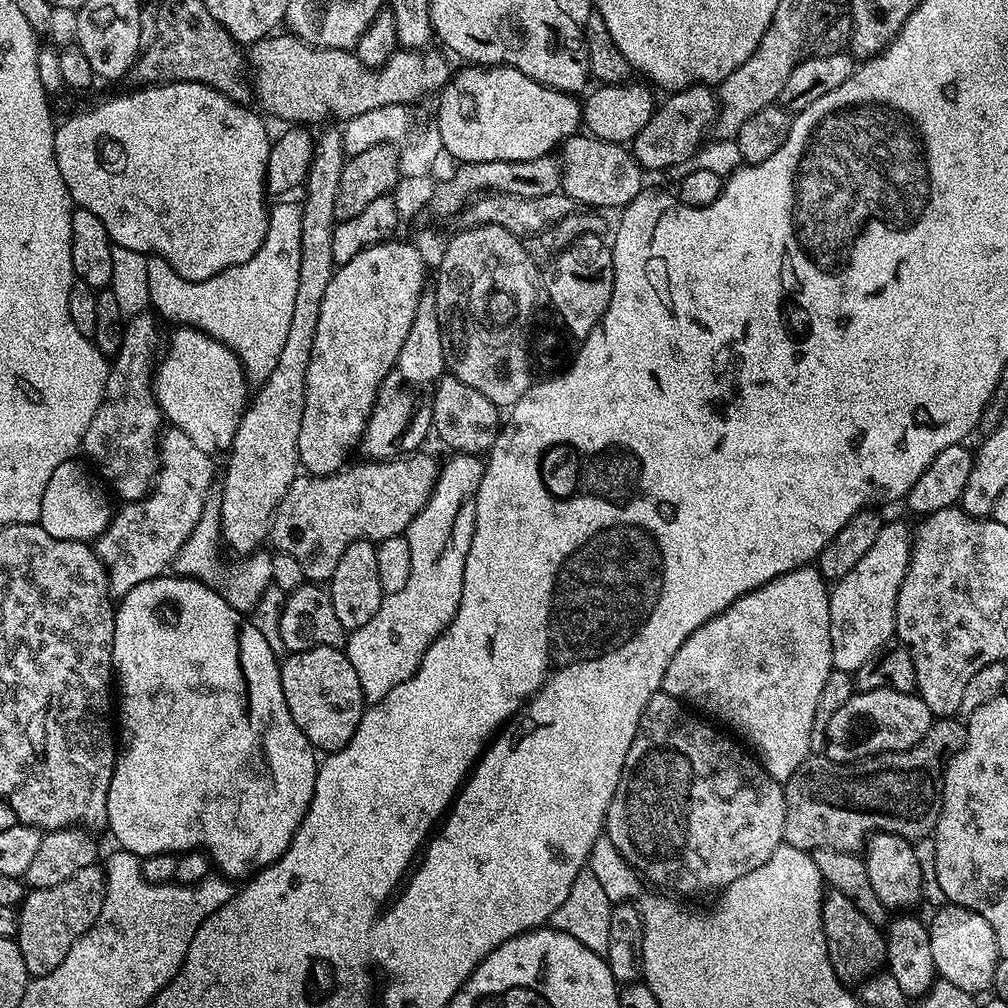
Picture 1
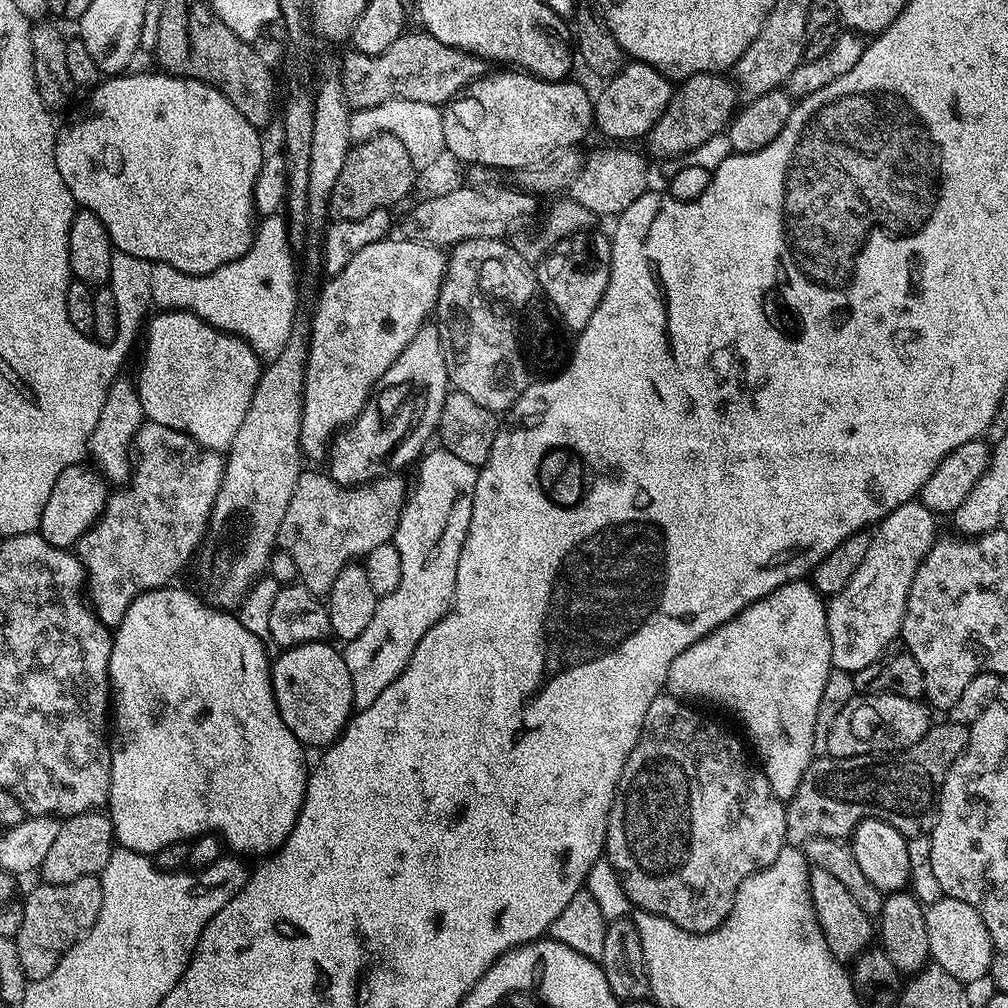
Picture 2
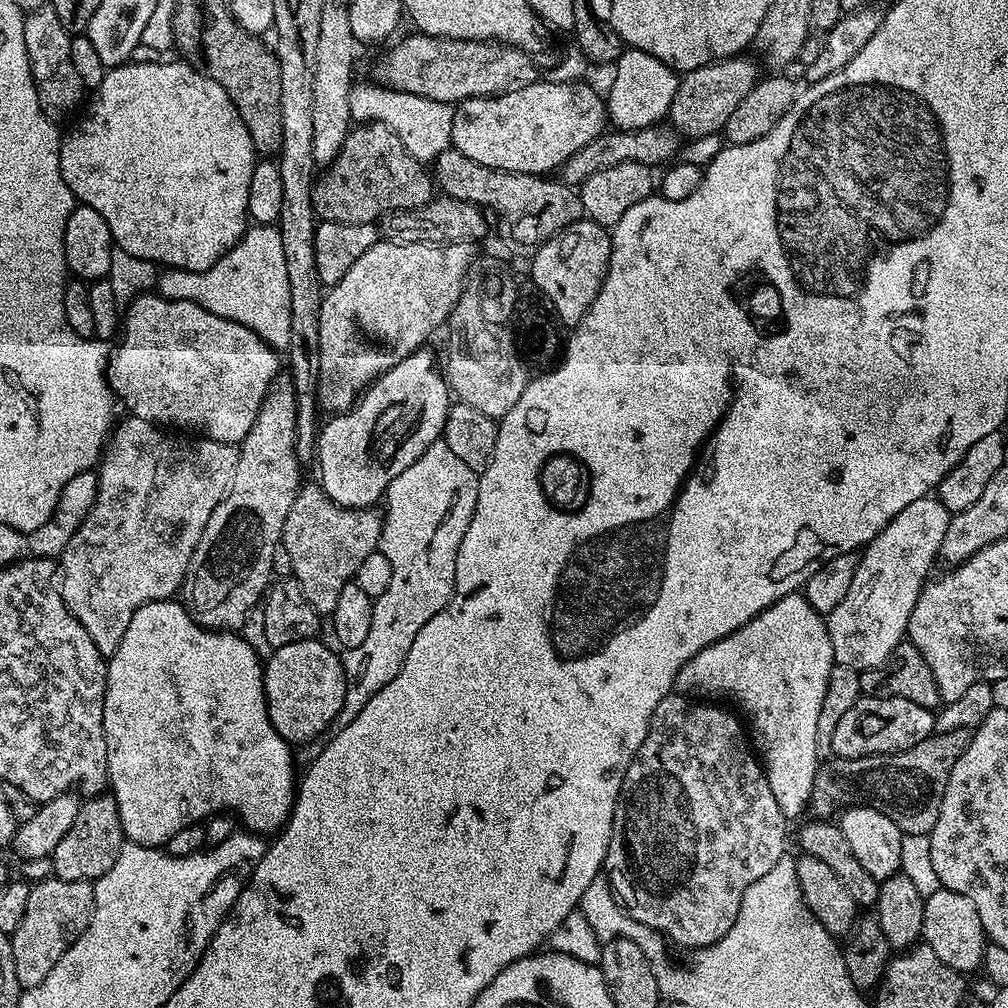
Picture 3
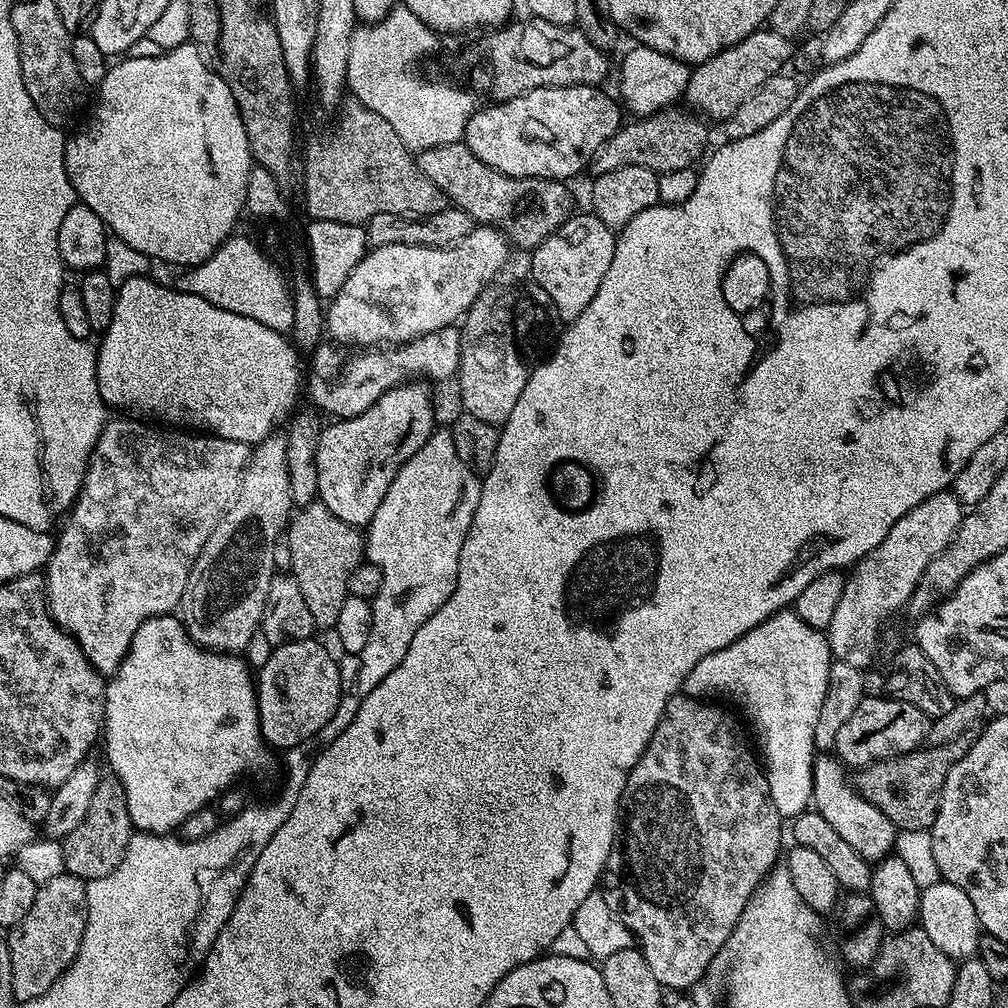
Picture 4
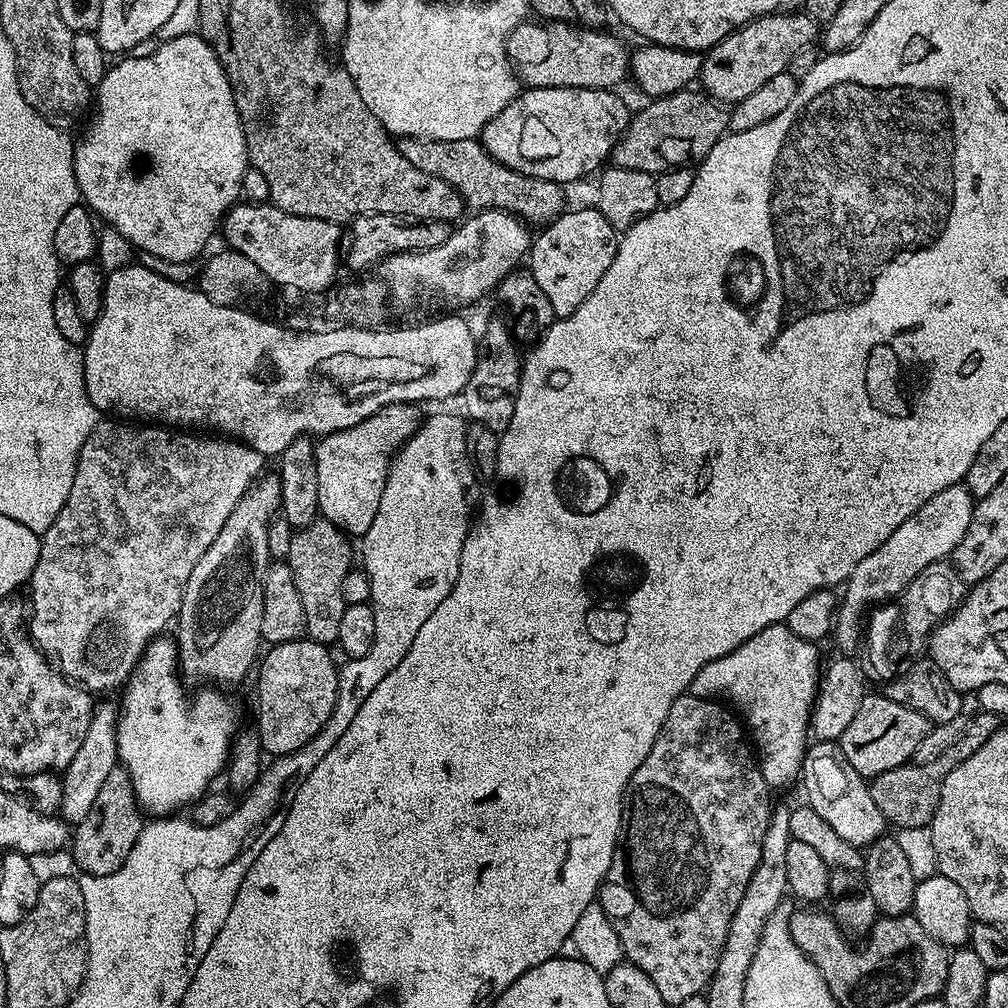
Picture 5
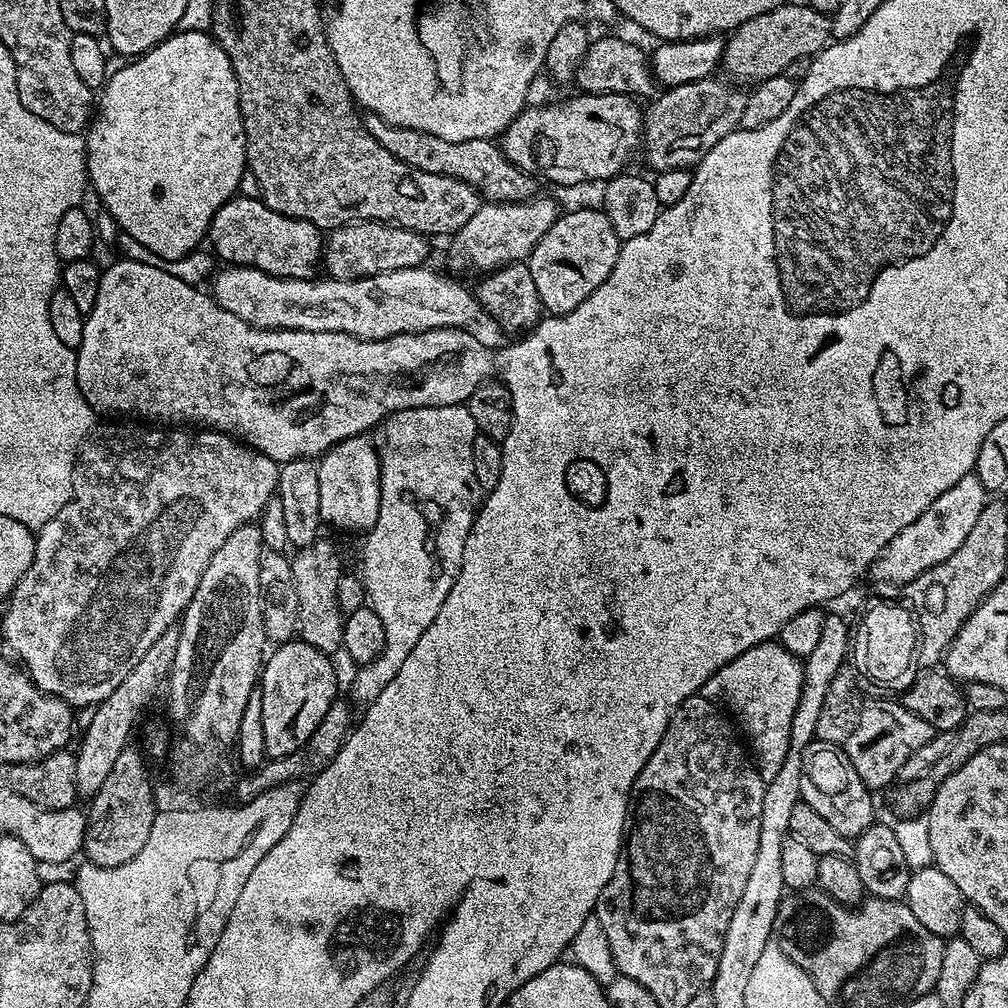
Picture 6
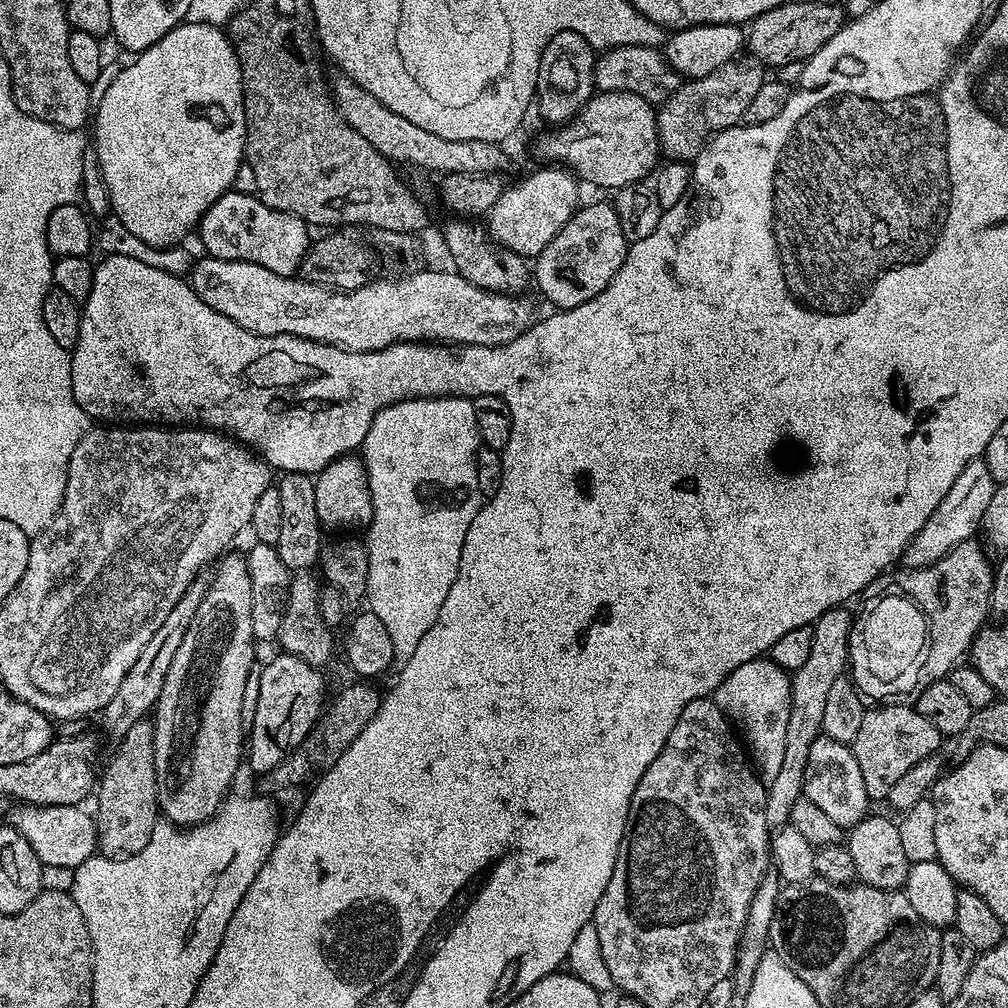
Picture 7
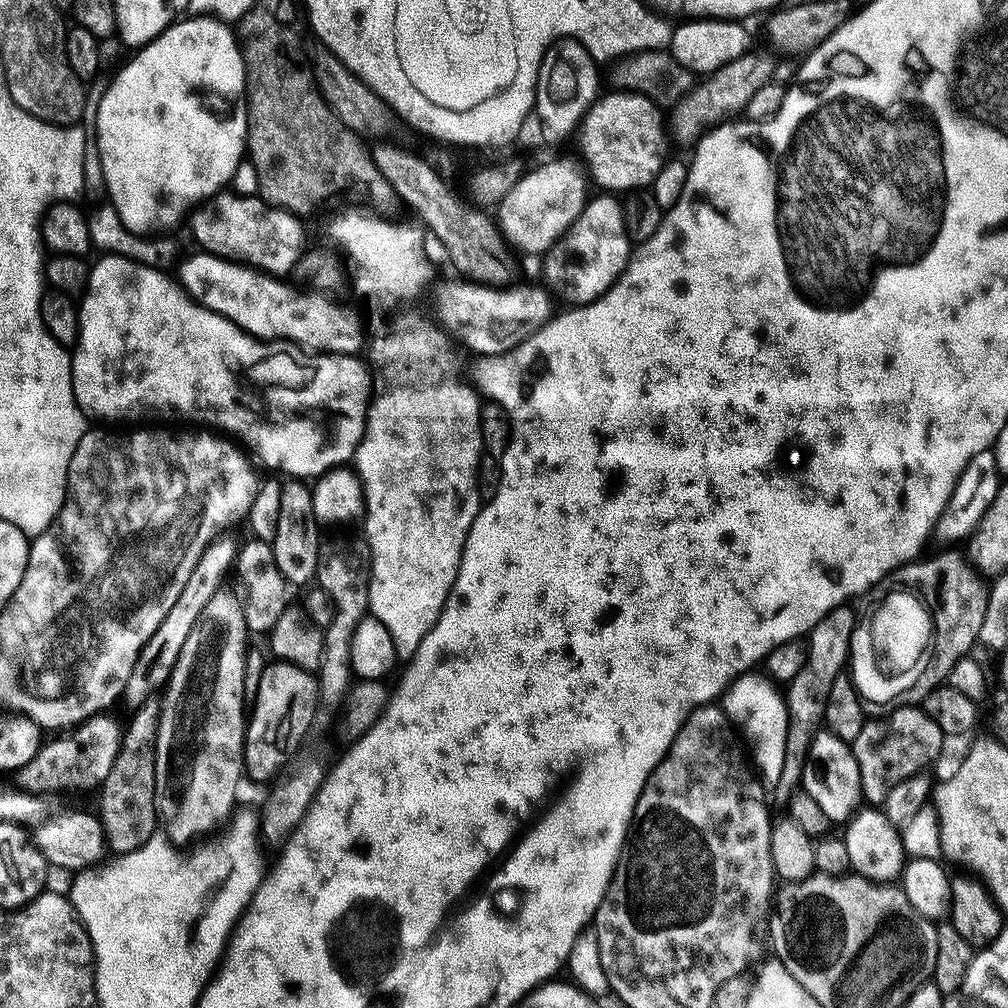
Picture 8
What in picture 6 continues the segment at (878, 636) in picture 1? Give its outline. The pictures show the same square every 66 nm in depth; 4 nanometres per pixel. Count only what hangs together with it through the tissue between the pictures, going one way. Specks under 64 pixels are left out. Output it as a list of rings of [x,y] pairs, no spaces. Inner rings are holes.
[[[975,474],[962,478],[962,482],[954,482],[942,498],[934,498],[906,530],[894,534],[894,538],[884,547],[882,554],[875,560],[870,569],[871,579],[889,580],[892,584],[907,586],[918,574],[946,562],[962,542],[974,530],[974,522],[978,522],[978,514],[982,514],[985,504],[990,499],[990,493],[982,486]]]

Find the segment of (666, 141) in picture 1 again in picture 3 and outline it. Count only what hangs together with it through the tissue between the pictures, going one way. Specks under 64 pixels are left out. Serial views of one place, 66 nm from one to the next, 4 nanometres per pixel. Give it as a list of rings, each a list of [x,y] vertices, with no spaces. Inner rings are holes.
[[[747,55],[729,56],[726,60],[715,60],[713,64],[690,70],[680,76],[678,94],[670,106],[667,119],[681,137],[712,136],[723,133],[730,114],[750,94],[756,84],[756,64],[747,60]]]

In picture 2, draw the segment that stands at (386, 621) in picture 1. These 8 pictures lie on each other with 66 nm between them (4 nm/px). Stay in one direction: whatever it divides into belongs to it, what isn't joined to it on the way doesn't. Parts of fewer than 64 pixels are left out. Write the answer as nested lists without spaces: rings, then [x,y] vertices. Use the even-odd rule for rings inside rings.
[[[436,446],[430,452],[419,461],[416,485],[411,485],[391,539],[401,558],[398,586],[393,593],[377,599],[374,618],[370,618],[366,630],[342,648],[346,670],[350,670],[350,682],[354,682],[352,706],[356,710],[374,706],[374,698],[406,671],[426,630],[452,607],[458,578],[458,554],[462,554],[470,526],[478,468],[470,462],[462,462],[462,458],[450,454],[442,446]]]

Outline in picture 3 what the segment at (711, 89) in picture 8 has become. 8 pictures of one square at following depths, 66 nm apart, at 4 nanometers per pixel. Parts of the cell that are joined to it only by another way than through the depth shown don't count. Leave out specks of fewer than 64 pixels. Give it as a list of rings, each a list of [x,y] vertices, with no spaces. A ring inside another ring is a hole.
[[[671,126],[642,130],[605,130],[598,138],[586,142],[586,146],[578,150],[578,154],[568,159],[564,167],[559,169],[558,176],[566,184],[579,186],[586,182],[586,178],[590,178],[590,174],[598,174],[598,170],[610,170],[610,166],[618,166],[622,162],[664,166],[677,159],[676,151],[679,150],[680,143],[682,143],[681,137]]]

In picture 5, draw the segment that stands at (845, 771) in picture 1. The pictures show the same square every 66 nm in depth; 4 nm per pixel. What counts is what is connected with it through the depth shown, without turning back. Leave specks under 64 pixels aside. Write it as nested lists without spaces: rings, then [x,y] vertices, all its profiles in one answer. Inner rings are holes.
[[[977,711],[975,715],[976,717],[973,715],[969,719],[962,738],[958,738],[958,742],[954,742],[950,750],[945,750],[932,762],[909,762],[894,770],[886,770],[886,774],[871,777],[868,786],[870,798],[874,798],[874,806],[882,810],[885,821],[891,827],[893,824],[893,829],[929,827],[936,813],[938,798],[942,794],[942,782],[946,782],[946,774],[950,774],[954,766],[966,762],[966,758],[970,758],[970,754],[974,754],[974,750],[978,750],[978,746],[982,746],[982,742],[986,742],[986,738],[990,738],[990,734],[994,734],[1002,726],[1002,722],[994,714]]]

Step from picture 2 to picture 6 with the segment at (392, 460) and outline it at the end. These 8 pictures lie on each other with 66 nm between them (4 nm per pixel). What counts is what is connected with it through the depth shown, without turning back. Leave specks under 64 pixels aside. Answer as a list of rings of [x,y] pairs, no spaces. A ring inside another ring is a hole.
[[[369,435],[343,437],[317,463],[320,519],[340,530],[366,534],[378,520],[381,505],[379,449]]]

